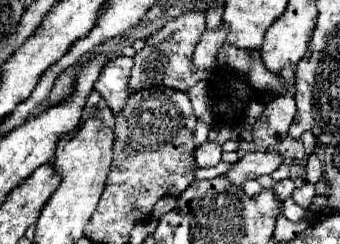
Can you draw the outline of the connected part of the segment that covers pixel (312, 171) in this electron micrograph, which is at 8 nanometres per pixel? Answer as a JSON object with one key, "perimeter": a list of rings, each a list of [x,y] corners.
{"perimeter":[[[309,155],[307,165],[305,165],[305,181],[315,185],[317,181],[321,181],[321,177],[323,177],[323,165],[321,165],[321,161],[315,155]]]}

